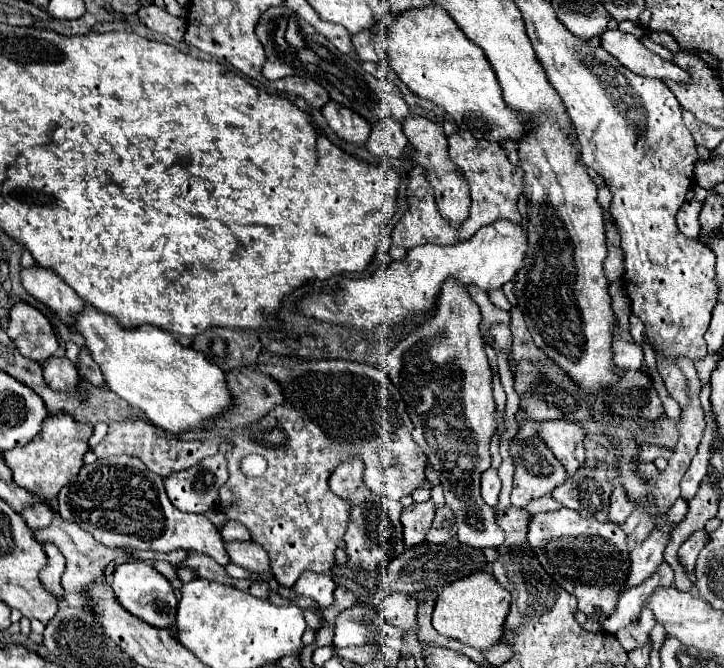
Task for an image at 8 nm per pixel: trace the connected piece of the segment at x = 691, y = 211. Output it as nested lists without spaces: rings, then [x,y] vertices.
[[[689,199],[683,203],[683,207],[677,213],[677,227],[689,239],[699,237],[699,221],[697,221],[699,211],[701,211],[701,203],[697,199]]]

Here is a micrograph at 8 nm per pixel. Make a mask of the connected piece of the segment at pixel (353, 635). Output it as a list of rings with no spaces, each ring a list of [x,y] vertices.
[[[357,603],[355,607],[343,611],[337,617],[335,627],[335,647],[355,647],[379,641],[387,647],[401,649],[403,645],[403,631],[395,625],[387,623],[383,615],[375,613],[371,607]]]

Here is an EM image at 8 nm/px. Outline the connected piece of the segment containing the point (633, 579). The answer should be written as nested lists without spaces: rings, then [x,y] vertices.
[[[651,531],[647,541],[631,547],[631,551],[629,551],[631,569],[629,569],[629,577],[625,581],[625,589],[621,589],[621,593],[625,593],[629,587],[641,585],[647,577],[651,577],[657,571],[657,567],[663,563],[663,551],[665,551],[667,539],[669,537],[665,537],[659,531]]]

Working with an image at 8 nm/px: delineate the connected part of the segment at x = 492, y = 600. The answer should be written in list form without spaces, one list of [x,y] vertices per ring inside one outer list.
[[[485,569],[485,573],[473,573],[473,577],[453,581],[453,585],[445,585],[445,589],[439,591],[433,609],[433,627],[445,637],[457,639],[475,649],[487,649],[495,645],[503,635],[503,623],[509,613],[509,603],[509,591],[501,587],[491,571]]]

